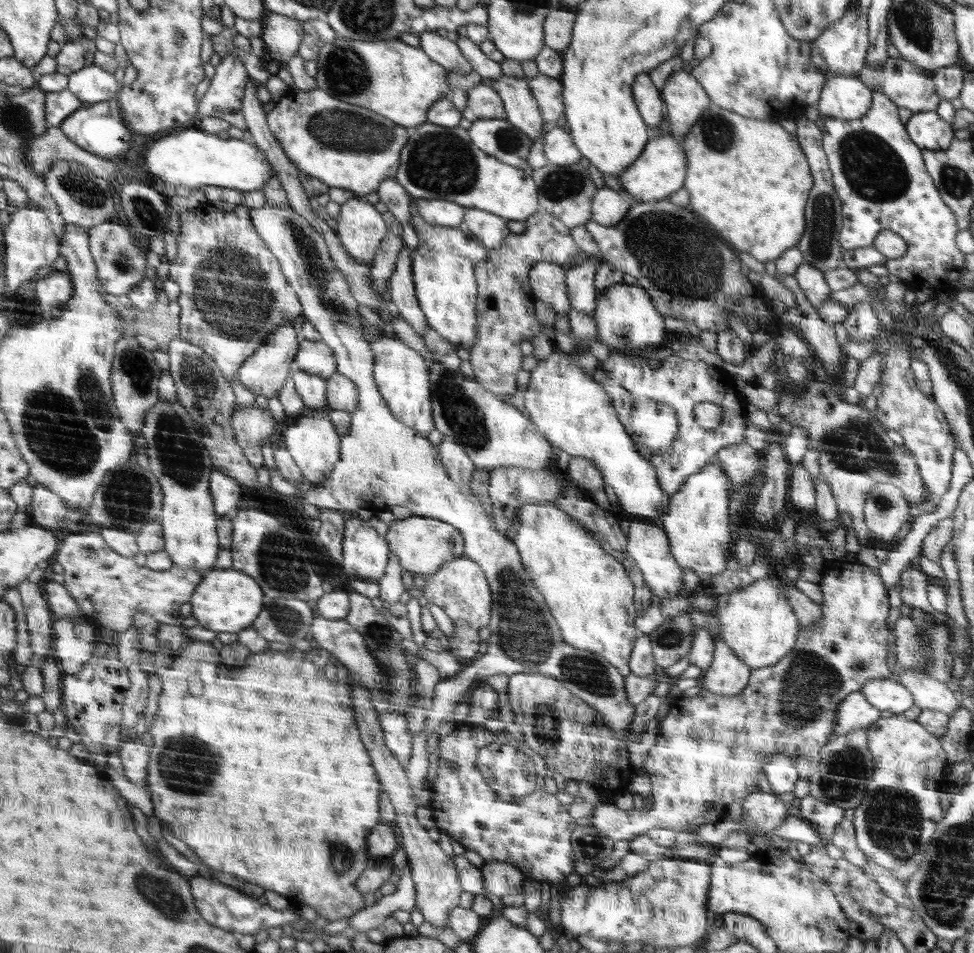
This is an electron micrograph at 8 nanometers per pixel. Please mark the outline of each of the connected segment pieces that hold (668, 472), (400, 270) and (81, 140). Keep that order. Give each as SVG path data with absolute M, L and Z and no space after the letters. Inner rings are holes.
M612 351L592 372L592 380L602 385L604 392L608 392L608 396L614 402L614 408L618 410L619 421L624 426L630 418L632 408L642 399L668 404L676 412L679 424L676 439L664 454L647 457L659 477L660 488L668 496L676 494L683 487L685 480L703 470L722 448L740 445L748 440L746 396L740 396L740 388L736 388L733 378L723 372L717 361L701 364L671 356L661 363L660 368L650 368L647 359L642 355L623 355ZM700 402L710 402L723 408L722 420L718 426L713 429L698 426L693 411Z
M405 244L395 263L396 266L388 286L390 300L398 307L399 316L413 326L422 337L427 329L427 320L415 295L411 250Z
M116 98L82 105L72 112L59 127L80 148L105 159L118 159L120 154L124 154L130 148L130 140L132 140L126 124L120 118L120 108L116 104Z

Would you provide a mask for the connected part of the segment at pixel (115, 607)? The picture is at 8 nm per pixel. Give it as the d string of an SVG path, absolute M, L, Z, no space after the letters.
M70 532L64 537L54 560L63 567L63 585L79 604L79 615L117 634L133 626L133 616L137 612L149 614L170 626L182 625L180 606L189 602L192 593L204 579L202 571L174 564L172 568L161 571L138 566L133 557L114 552L96 532Z

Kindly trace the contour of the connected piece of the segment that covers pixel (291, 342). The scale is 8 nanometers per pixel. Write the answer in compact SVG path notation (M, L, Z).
M290 323L276 327L275 331L267 336L263 346L258 348L255 354L243 363L236 380L248 388L250 392L253 392L254 395L268 398L277 397L279 392L283 390L284 384L287 383L290 364L298 355L299 345L300 342L296 339L296 331Z

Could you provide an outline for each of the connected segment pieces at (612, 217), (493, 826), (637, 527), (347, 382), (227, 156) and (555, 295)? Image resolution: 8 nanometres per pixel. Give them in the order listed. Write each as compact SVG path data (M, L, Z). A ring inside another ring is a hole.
M608 186L595 192L591 202L591 219L598 224L618 224L632 205L630 196L622 196Z
M459 724L458 729L452 734L443 736L439 740L439 769L433 785L429 786L430 802L427 808L430 809L433 820L437 822L440 830L456 840L466 851L478 853L485 863L507 863L522 872L530 880L540 883L563 882L570 876L576 863L571 843L571 834L577 827L575 818L572 818L566 808L548 792L535 790L524 798L506 802L502 800L495 790L486 784L483 774L477 767L478 751L492 743L507 744L510 746L522 746L522 742L513 738L513 735L504 731L490 731L484 726L474 724Z
M631 521L627 536L627 553L635 560L635 564L643 574L645 583L650 587L650 590L661 600L668 597L678 597L676 594L684 590L682 589L681 566L672 556L671 548L668 548L669 538L666 538L664 531L658 526L652 526L652 524Z
M334 373L327 380L327 405L332 410L354 413L359 404L359 392L356 385L342 373Z
M195 126L174 134L160 134L160 138L146 148L146 154L140 162L146 174L158 176L168 184L182 184L190 188L223 186L250 192L261 190L264 183L274 175L273 166L265 152L250 139L222 139L216 133Z
M538 263L529 272L535 297L553 308L556 314L566 314L571 303L564 274L567 274L566 270L558 263Z

